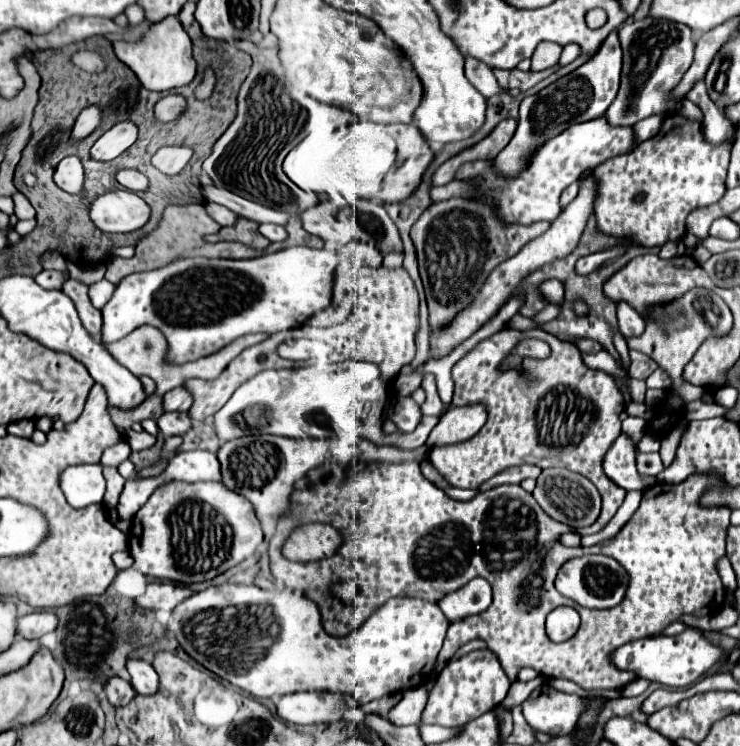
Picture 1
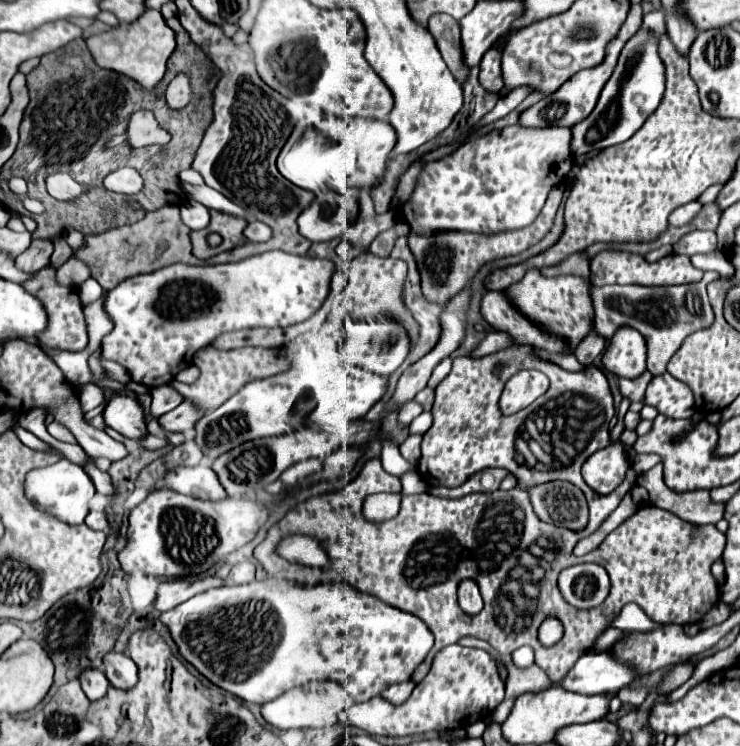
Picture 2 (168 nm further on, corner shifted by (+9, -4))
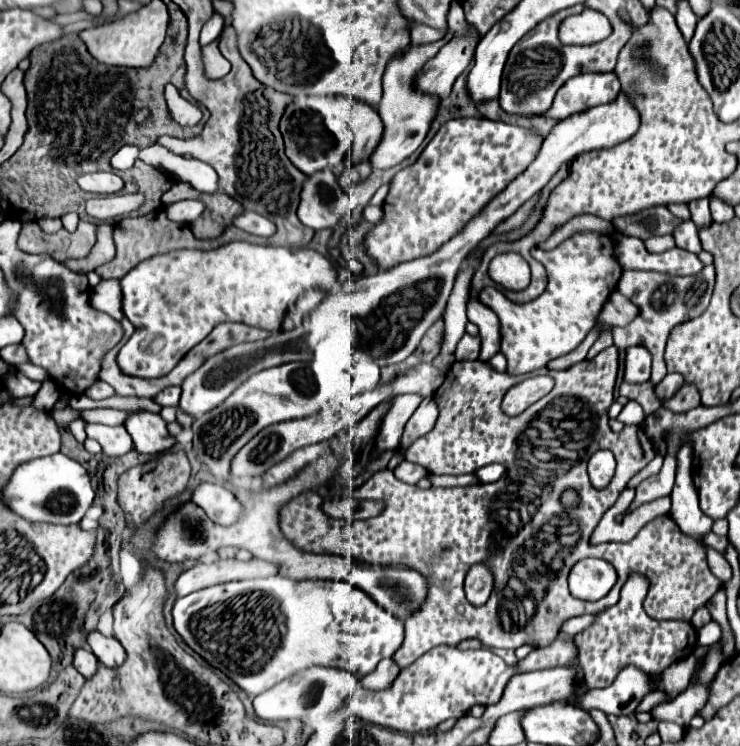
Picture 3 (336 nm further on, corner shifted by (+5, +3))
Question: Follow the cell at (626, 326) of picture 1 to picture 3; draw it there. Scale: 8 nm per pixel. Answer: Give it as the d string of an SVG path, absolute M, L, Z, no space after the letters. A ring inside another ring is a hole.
M634 346L626 350L626 382L644 384L650 380L650 356L642 346Z

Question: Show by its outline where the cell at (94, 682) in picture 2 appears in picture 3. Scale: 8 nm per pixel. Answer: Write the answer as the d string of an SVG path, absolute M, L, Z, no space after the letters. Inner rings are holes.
M76 650L74 658L72 658L72 664L84 678L90 678L90 674L96 672L98 660L96 660L94 654L90 654L90 650Z

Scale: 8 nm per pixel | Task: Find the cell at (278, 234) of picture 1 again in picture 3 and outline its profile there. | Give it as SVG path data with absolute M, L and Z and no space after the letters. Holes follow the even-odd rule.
M244 210L240 216L236 216L234 226L248 232L248 234L264 236L264 238L268 238L268 236L272 236L276 232L276 226L268 218L260 216L260 214L252 212L252 210Z

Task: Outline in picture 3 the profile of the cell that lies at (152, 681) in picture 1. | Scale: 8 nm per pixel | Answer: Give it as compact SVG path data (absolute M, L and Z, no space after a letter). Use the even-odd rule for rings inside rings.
M88 632L88 646L92 650L92 654L98 658L98 662L102 662L108 668L116 668L124 662L126 652L122 648L120 642L116 642L116 638L112 636L104 636L100 632Z

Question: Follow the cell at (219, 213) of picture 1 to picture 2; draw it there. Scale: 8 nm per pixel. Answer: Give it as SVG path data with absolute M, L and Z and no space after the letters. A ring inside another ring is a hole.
M188 201L180 207L180 215L182 215L182 221L190 227L190 229L204 229L208 227L210 223L210 211L196 203L196 201Z

